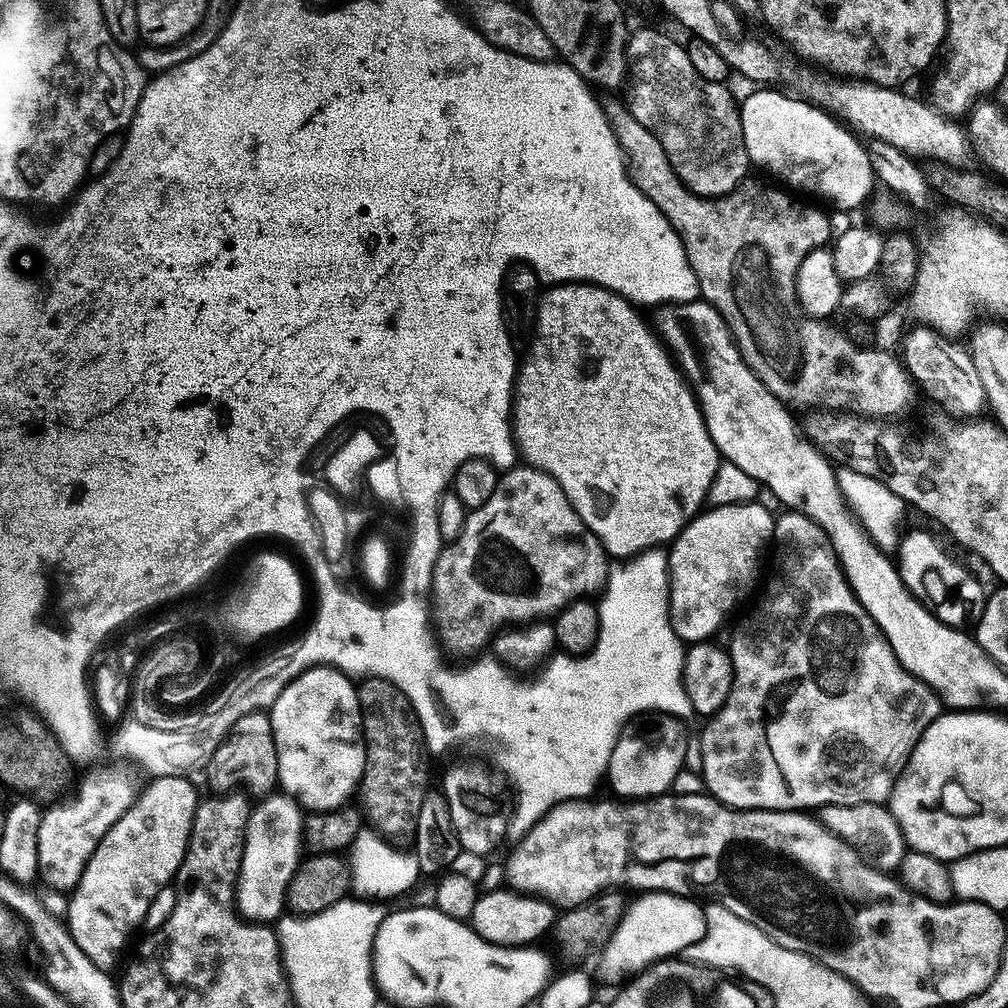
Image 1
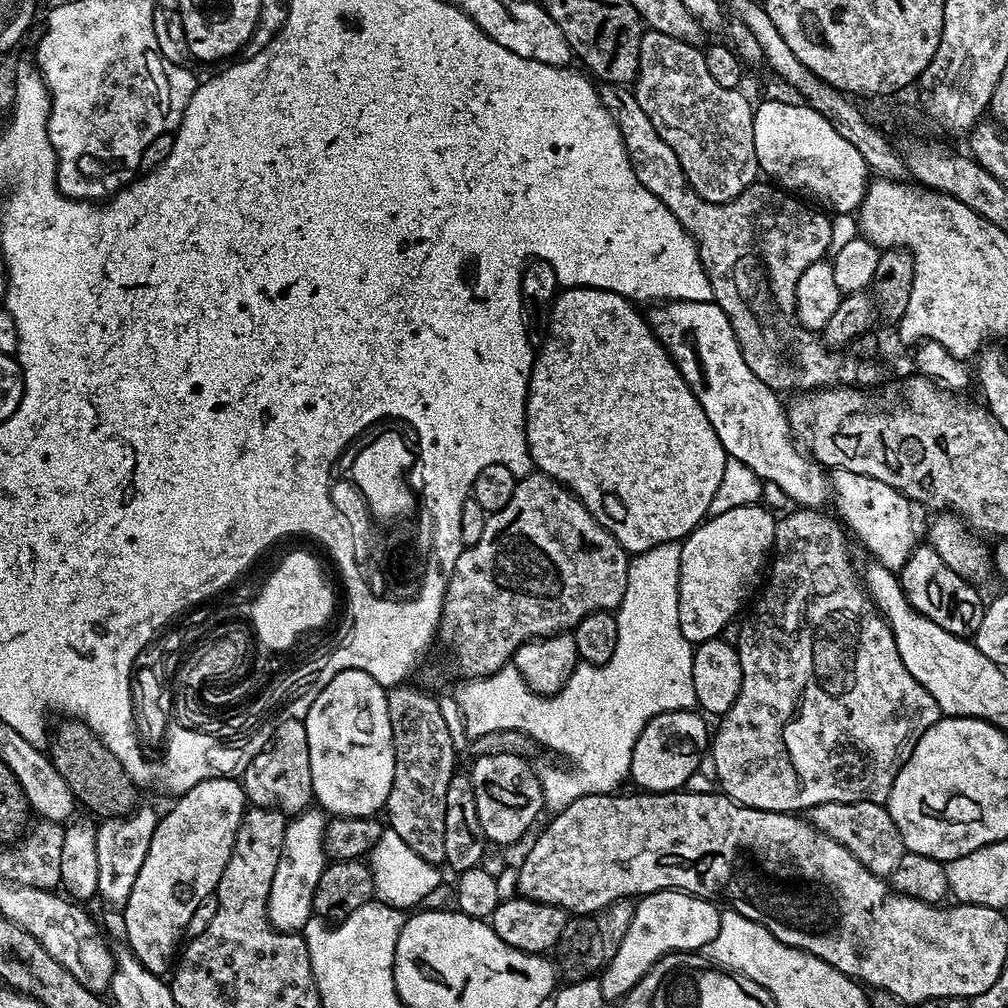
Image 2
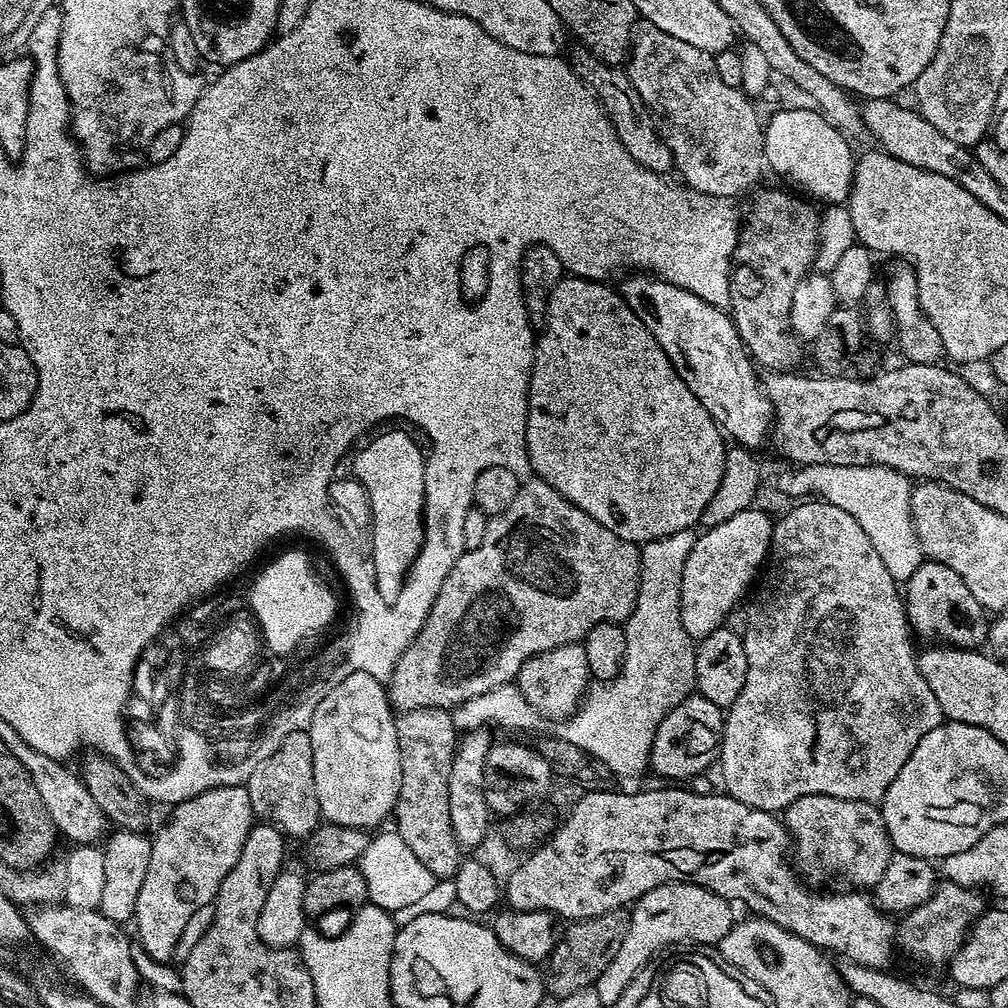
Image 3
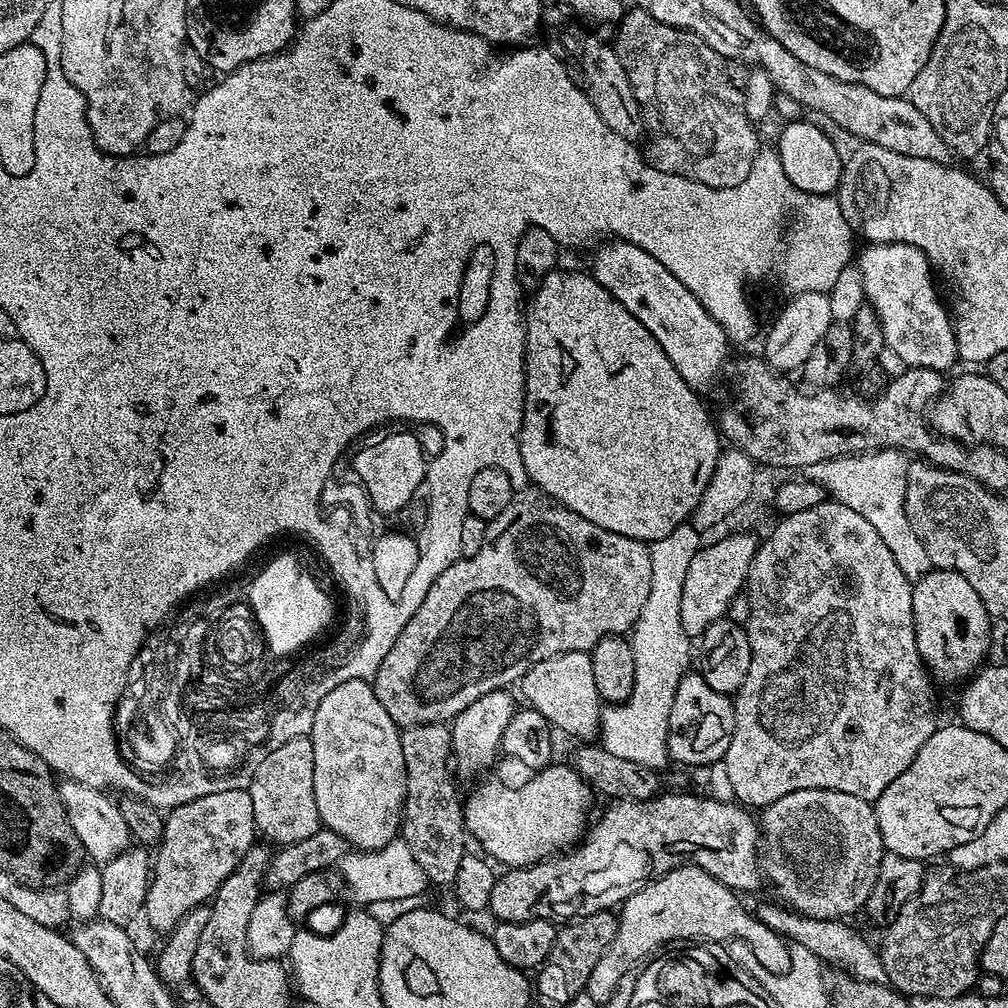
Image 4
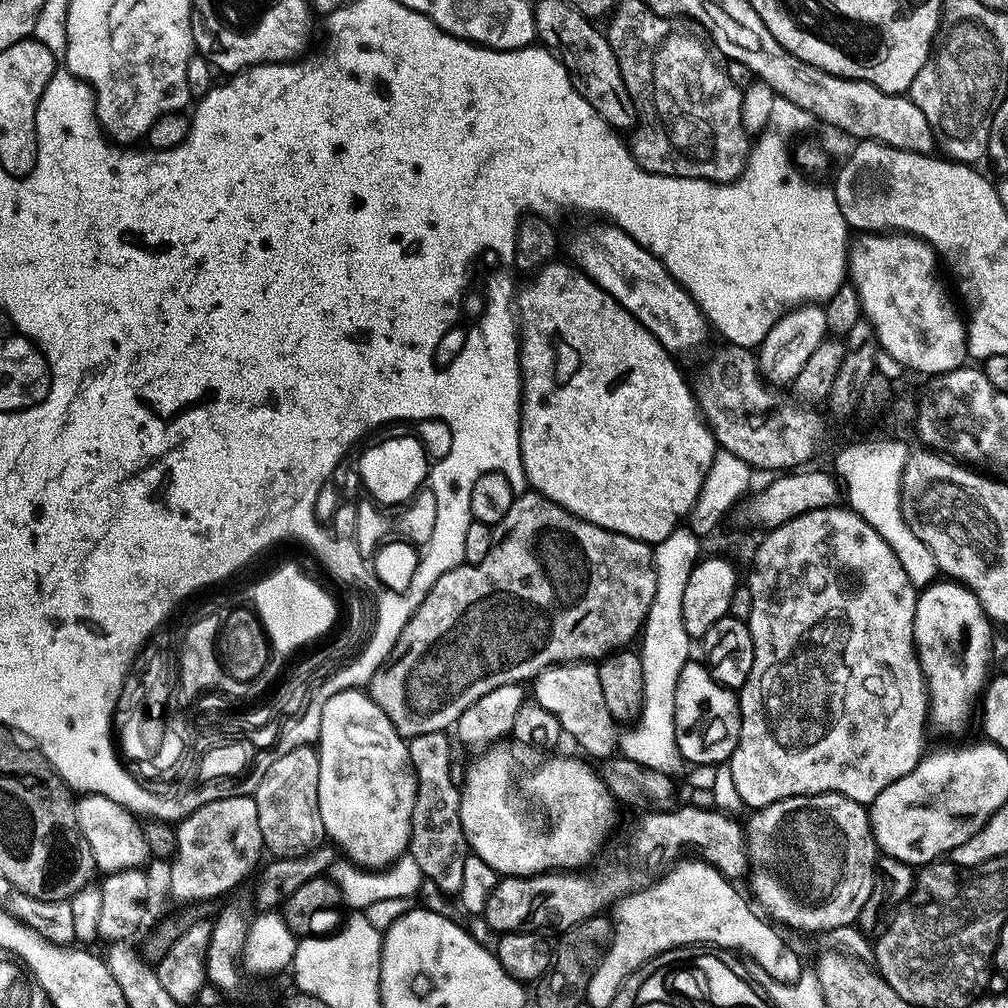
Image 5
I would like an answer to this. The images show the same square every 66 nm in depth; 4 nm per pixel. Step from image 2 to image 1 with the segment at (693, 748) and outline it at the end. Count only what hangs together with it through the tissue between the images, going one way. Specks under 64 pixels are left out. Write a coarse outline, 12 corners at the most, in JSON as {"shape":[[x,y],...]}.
{"shape":[[671,717],[621,731],[606,784],[628,802],[665,795],[684,764]]}

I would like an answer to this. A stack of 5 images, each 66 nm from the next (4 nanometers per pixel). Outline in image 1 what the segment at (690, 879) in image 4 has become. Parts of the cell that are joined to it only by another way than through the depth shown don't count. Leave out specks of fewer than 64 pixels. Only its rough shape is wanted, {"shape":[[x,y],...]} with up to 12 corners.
{"shape":[[645,892],[606,942],[612,976],[679,957],[705,931],[693,899]]}

